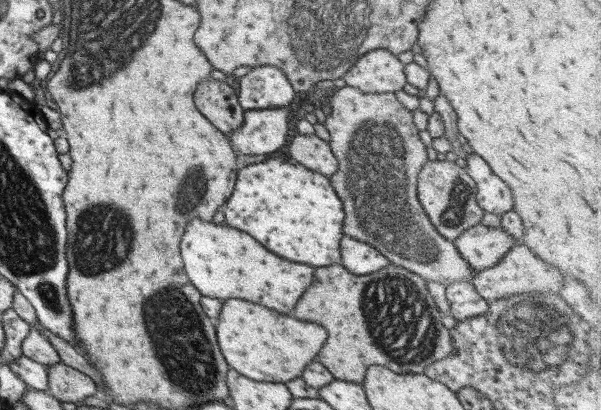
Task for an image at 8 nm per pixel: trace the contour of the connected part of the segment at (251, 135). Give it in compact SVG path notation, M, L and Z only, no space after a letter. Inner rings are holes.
M290 105L285 108L265 108L244 111L240 128L229 133L229 142L239 154L259 156L270 154L287 144L287 117Z

